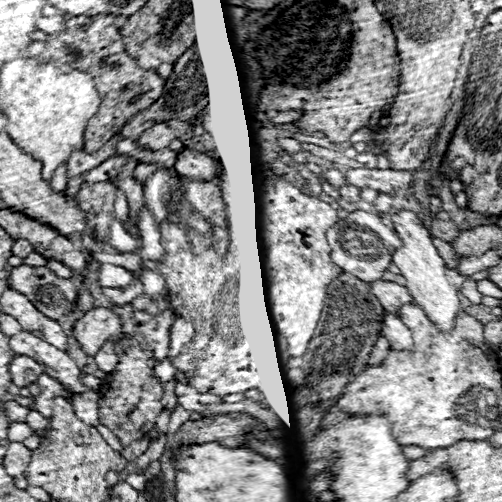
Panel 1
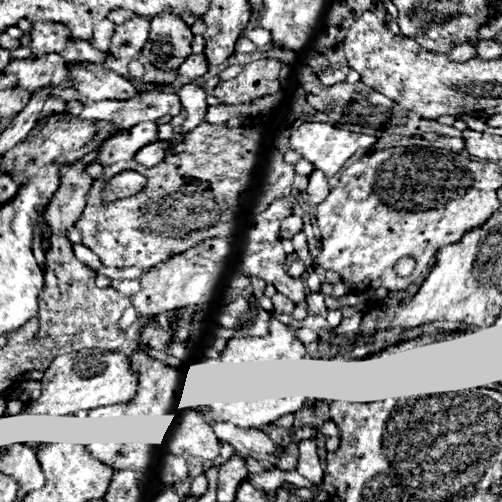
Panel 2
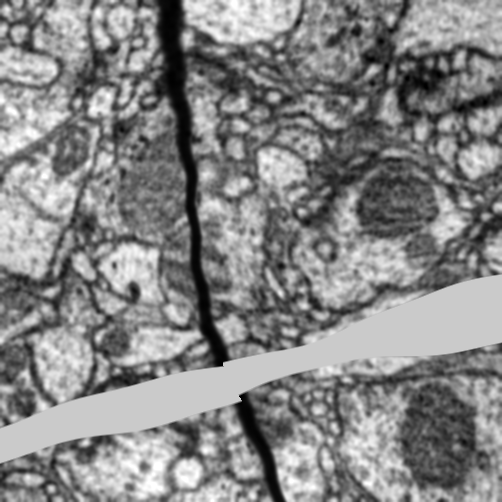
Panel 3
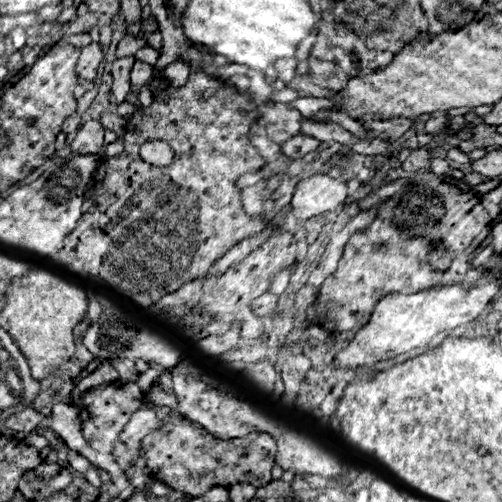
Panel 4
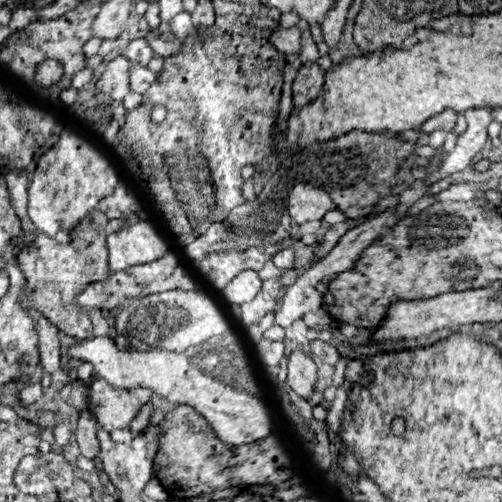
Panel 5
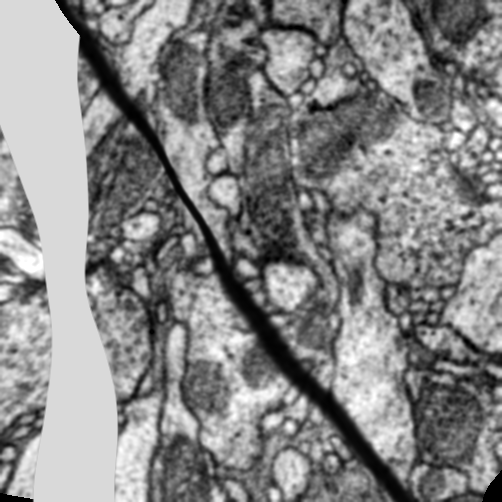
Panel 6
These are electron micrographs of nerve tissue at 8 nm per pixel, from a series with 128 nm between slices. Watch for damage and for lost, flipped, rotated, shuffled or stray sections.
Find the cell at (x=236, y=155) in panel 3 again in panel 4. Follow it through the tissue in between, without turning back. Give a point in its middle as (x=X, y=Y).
(x=253, y=196)

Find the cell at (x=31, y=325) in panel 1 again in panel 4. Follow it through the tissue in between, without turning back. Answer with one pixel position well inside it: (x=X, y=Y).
(x=88, y=65)

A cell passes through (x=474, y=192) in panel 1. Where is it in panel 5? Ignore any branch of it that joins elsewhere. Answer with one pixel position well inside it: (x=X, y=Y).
(x=456, y=416)

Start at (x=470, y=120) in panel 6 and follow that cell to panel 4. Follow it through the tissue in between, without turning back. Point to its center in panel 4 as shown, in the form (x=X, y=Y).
(x=90, y=138)

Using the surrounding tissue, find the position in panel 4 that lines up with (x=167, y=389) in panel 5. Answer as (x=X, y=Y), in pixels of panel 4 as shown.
(x=154, y=389)

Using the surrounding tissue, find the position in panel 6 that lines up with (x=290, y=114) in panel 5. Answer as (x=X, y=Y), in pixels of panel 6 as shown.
(x=368, y=276)

